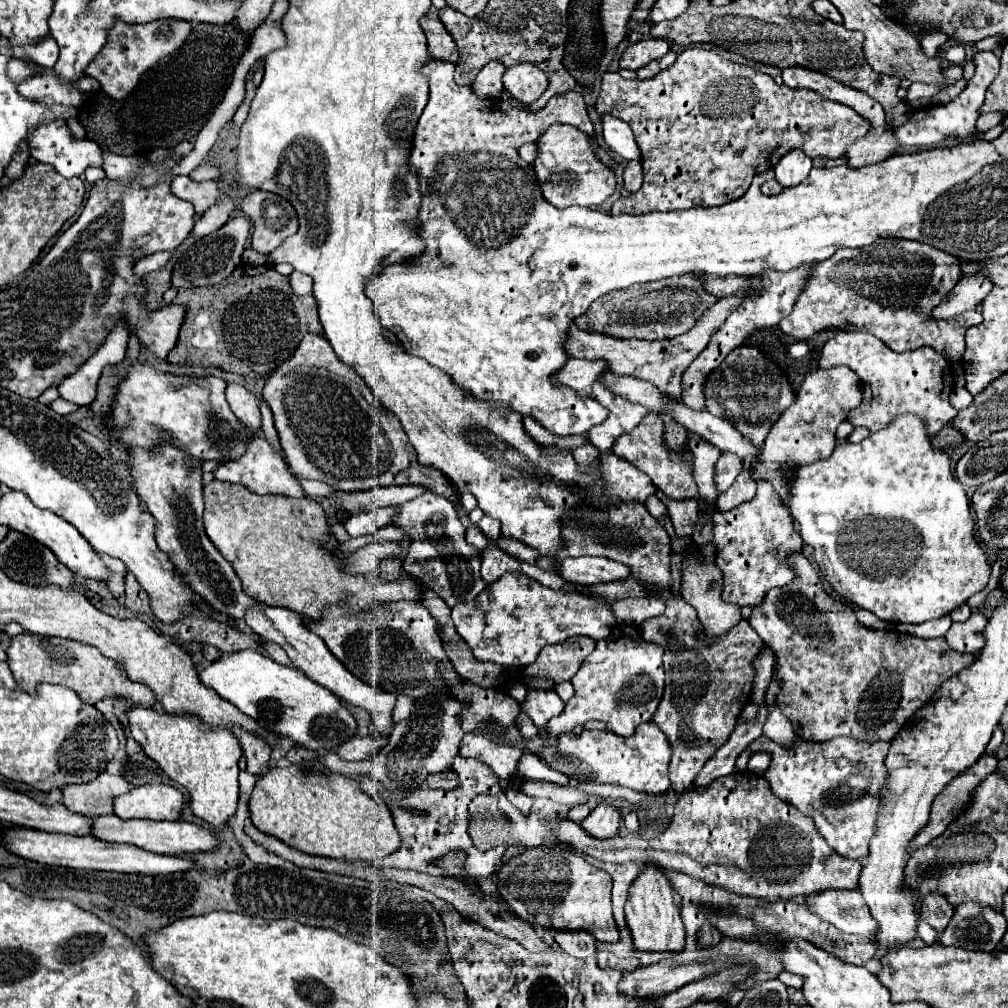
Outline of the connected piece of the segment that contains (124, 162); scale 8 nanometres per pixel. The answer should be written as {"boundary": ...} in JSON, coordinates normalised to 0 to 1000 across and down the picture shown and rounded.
{"boundary":[[[105,149],[101,153],[103,153],[103,171],[109,179],[129,177],[133,171],[139,169],[135,155],[117,155]]]}

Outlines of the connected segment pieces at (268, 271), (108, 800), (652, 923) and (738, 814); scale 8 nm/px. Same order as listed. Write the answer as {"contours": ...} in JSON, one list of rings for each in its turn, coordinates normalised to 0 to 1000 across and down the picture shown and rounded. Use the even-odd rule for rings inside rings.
{"contours":[[[[236,264],[234,266],[234,270],[228,274],[228,276],[224,276],[222,280],[218,280],[218,282],[214,282],[214,284],[210,284],[210,286],[190,286],[190,288],[179,288],[177,292],[175,292],[175,296],[171,298],[171,302],[179,302],[179,304],[185,304],[185,313],[183,313],[183,319],[181,319],[181,325],[179,325],[179,331],[177,331],[177,339],[175,339],[175,343],[169,347],[169,351],[167,351],[167,359],[169,361],[173,361],[173,363],[183,363],[183,361],[190,361],[190,363],[212,363],[212,365],[218,365],[218,367],[224,367],[224,369],[232,369],[232,371],[240,371],[240,373],[244,373],[244,375],[248,375],[248,377],[258,377],[258,375],[264,375],[264,371],[268,371],[268,369],[272,369],[282,357],[286,357],[286,353],[296,345],[296,341],[298,341],[298,337],[306,331],[306,329],[312,329],[312,331],[315,331],[315,333],[321,333],[319,329],[319,321],[317,321],[317,317],[315,317],[315,302],[313,302],[313,298],[312,298],[312,294],[310,292],[306,292],[306,294],[292,294],[292,290],[290,290],[290,286],[288,286],[288,280],[286,280],[286,274],[280,274],[280,272],[276,272],[272,266],[268,266],[268,264]]],[[[101,766],[95,774],[62,782],[62,798],[75,808],[111,808],[111,796],[131,780],[119,770]]],[[[647,857],[635,863],[631,875],[625,879],[621,895],[621,919],[631,942],[641,944],[675,944],[679,942],[679,919],[675,913],[675,889],[667,883],[661,869]]],[[[736,764],[726,766],[722,770],[714,770],[702,780],[694,780],[687,786],[679,786],[671,796],[669,810],[659,827],[641,833],[629,827],[611,829],[607,833],[591,833],[579,825],[579,821],[565,813],[556,813],[556,819],[550,823],[552,831],[560,839],[567,839],[595,855],[647,855],[661,863],[671,863],[688,871],[694,871],[702,877],[720,881],[730,887],[762,891],[764,895],[782,893],[788,889],[802,889],[823,881],[849,881],[853,869],[853,855],[845,851],[833,849],[829,843],[821,841],[819,833],[810,825],[810,817],[806,817],[804,810],[798,810],[794,804],[786,802],[782,796],[774,796],[772,790],[766,788],[762,776],[756,774],[754,768]]]]}

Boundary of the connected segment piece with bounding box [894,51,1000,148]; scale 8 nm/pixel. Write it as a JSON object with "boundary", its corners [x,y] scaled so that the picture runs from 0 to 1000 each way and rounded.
{"boundary":[[[971,51],[966,54],[966,75],[960,79],[958,87],[940,103],[937,105],[921,105],[921,107],[913,107],[907,109],[901,117],[899,123],[887,127],[887,135],[895,145],[905,145],[905,147],[917,147],[929,141],[935,141],[938,137],[960,137],[966,127],[968,127],[968,119],[970,119],[970,109],[976,103],[976,93],[980,89],[980,85],[986,81],[986,77],[990,75],[992,69],[992,60],[986,56],[983,51]]]}

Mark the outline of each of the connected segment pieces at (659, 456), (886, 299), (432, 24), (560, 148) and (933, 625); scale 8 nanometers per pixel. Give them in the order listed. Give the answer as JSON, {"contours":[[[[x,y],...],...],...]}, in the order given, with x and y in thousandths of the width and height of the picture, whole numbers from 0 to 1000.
{"contours":[[[[643,409],[639,413],[639,417],[625,431],[619,431],[609,438],[607,448],[611,452],[623,456],[625,460],[629,460],[639,470],[643,470],[647,480],[653,486],[657,486],[659,490],[663,490],[665,494],[669,494],[669,496],[690,494],[690,478],[687,476],[687,468],[683,468],[683,464],[687,464],[687,448],[683,448],[683,444],[679,444],[675,448],[661,444],[657,431],[659,431],[657,417],[651,411]]],[[[873,236],[863,244],[833,248],[817,260],[812,260],[790,298],[786,312],[774,319],[778,331],[790,337],[802,337],[819,325],[853,327],[867,331],[887,349],[925,343],[940,359],[956,351],[956,331],[962,323],[972,321],[968,308],[956,310],[950,317],[923,317],[923,310],[954,276],[950,256],[933,250],[921,242],[905,238]]],[[[421,18],[419,20],[419,28],[421,28],[423,38],[425,38],[427,56],[433,58],[433,60],[440,60],[440,62],[452,63],[454,62],[454,48],[450,44],[450,38],[440,28],[440,24],[437,20]]],[[[548,123],[540,135],[532,141],[534,155],[528,161],[528,167],[532,171],[534,183],[538,187],[538,194],[542,200],[546,200],[552,206],[563,206],[563,204],[581,204],[591,206],[595,204],[603,194],[611,188],[611,177],[607,169],[599,167],[589,151],[587,143],[581,133],[571,129],[563,123]]],[[[935,611],[933,615],[921,615],[917,619],[887,619],[887,623],[891,627],[901,627],[905,631],[913,631],[917,635],[923,635],[923,633],[938,631],[942,619],[944,619],[942,611]]]]}

